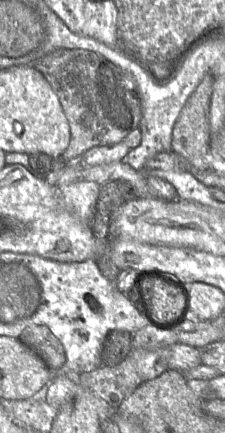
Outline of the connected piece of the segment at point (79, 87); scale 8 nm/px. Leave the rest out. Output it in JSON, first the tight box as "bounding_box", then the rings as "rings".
{"bounding_box":[33,49,142,162],"rings":[[[57,49],[33,62],[57,95],[69,124],[70,141],[61,158],[67,162],[96,146],[117,144],[139,126],[142,109],[132,76],[104,56],[84,49]]]}

